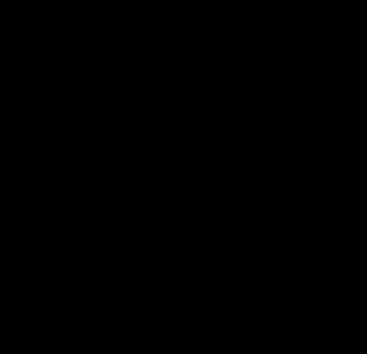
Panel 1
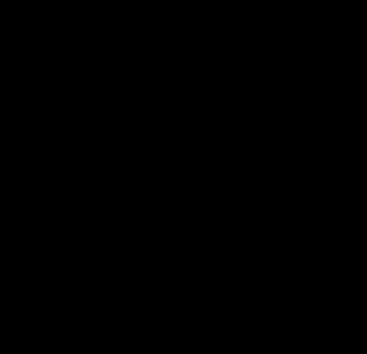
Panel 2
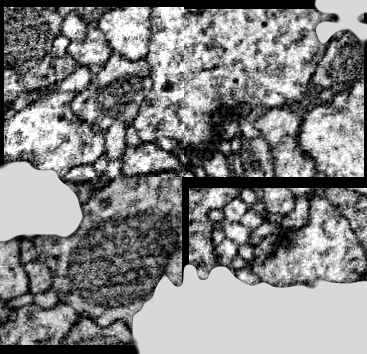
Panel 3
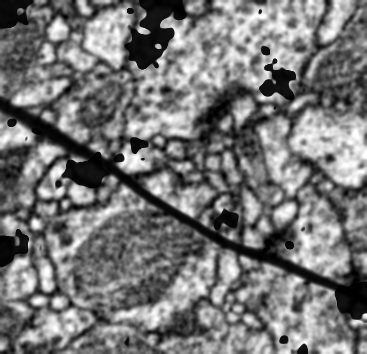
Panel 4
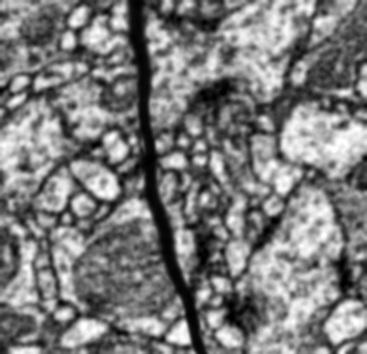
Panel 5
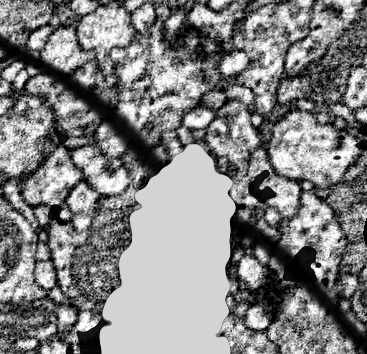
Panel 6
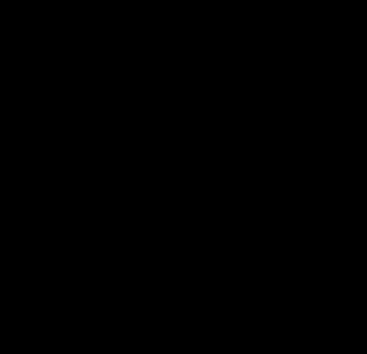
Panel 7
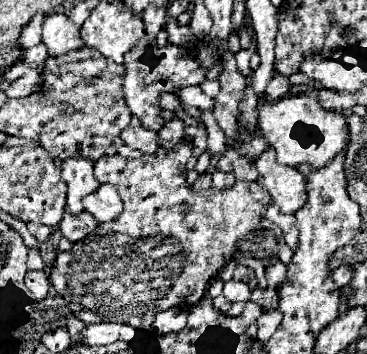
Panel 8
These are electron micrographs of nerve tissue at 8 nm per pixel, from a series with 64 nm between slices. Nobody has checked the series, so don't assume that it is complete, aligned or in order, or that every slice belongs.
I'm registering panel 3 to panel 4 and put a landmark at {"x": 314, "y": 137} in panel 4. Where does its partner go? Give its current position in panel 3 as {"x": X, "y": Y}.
{"x": 313, "y": 142}

